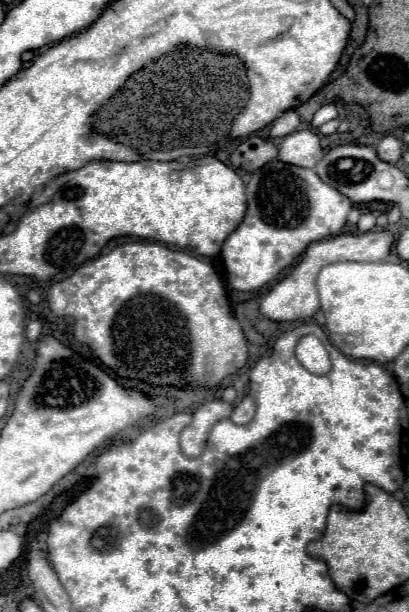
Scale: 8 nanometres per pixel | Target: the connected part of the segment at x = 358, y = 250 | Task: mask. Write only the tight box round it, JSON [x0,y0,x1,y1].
[260,231,392,323]

